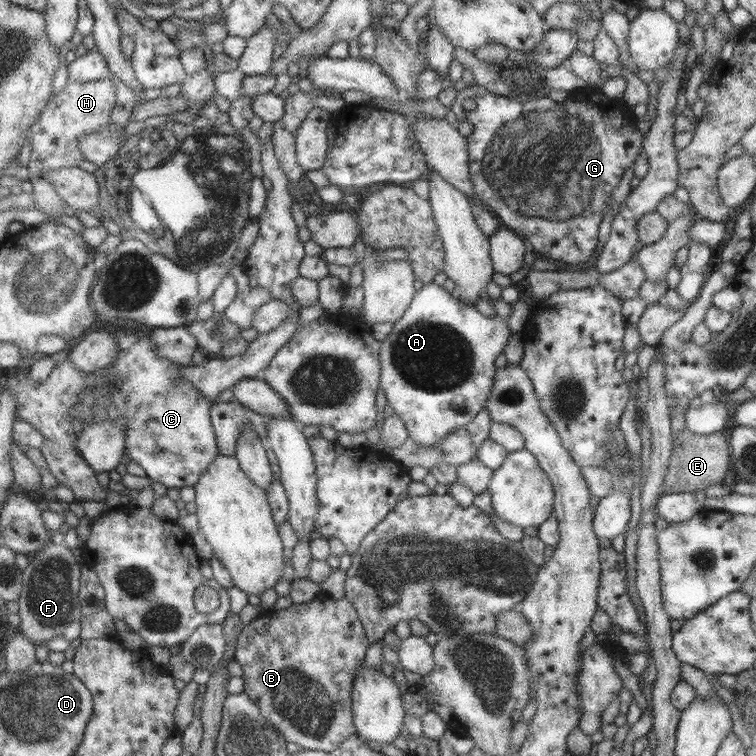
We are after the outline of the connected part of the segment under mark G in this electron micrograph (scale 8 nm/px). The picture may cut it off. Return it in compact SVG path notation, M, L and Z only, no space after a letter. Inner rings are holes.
M474 83L472 86L469 85L460 92L457 92L457 97L455 97L455 101L451 104L450 109L457 121L471 122L471 126L473 126L473 129L469 135L465 137L465 140L468 150L469 176L471 177L476 197L490 209L490 212L495 215L498 220L501 220L504 227L514 230L520 235L525 240L528 248L537 256L561 260L572 265L586 262L596 249L597 229L604 223L606 218L602 214L605 202L609 200L612 188L615 188L615 186L619 184L623 170L631 167L634 163L637 151L644 137L639 131L635 130L636 120L633 118L633 115L631 115L630 107L622 106L621 99L607 98L607 96L604 96L600 91L591 90L586 86L581 90L576 89L575 91L569 92L563 102L553 102L549 97L543 97L541 99L521 103L515 100L509 100L509 98L504 98L503 96L494 95L485 88L482 88L482 86ZM467 99L471 99L476 103L476 109L471 112L464 111L461 105L463 101Z

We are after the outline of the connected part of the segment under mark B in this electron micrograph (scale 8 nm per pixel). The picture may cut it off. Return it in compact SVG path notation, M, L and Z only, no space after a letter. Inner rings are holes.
M347 597L339 600L333 598L327 598L326 600L323 600L323 598L314 598L309 602L291 604L286 609L266 612L253 620L253 622L245 625L244 631L239 634L239 638L237 638L235 642L237 648L234 658L243 668L242 678L245 680L245 692L260 706L260 709L269 719L269 722L272 722L281 731L281 734L285 735L288 742L298 744L301 748L307 750L321 750L337 754L341 745L344 744L348 738L359 733L353 710L352 692L357 673L360 670L360 666L365 662L365 654L367 654L367 648L369 648L370 643L364 622L360 619L356 606Z

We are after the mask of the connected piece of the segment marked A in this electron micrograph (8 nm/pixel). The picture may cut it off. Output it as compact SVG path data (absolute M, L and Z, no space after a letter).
M431 282L429 285L423 285L421 290L415 294L412 306L407 310L404 318L401 318L401 320L395 324L389 336L384 340L380 353L381 366L383 366L381 384L387 397L389 412L392 412L404 419L410 433L410 438L413 439L413 443L417 443L417 445L423 447L431 447L431 445L443 441L449 433L453 433L453 431L465 427L473 416L475 416L475 414L485 406L485 402L488 400L488 396L490 395L496 370L495 364L493 363L495 362L495 357L503 353L503 347L507 344L507 339L509 338L508 330L507 322L505 322L503 318L491 321L490 318L486 318L483 314L479 314L474 306L466 305L464 302L457 299L448 285L436 286Z

